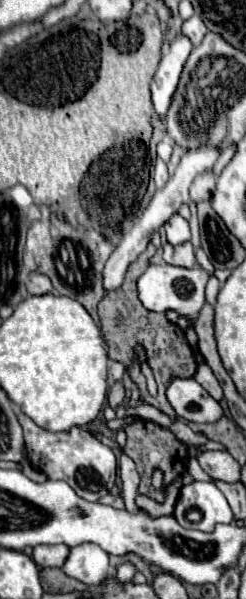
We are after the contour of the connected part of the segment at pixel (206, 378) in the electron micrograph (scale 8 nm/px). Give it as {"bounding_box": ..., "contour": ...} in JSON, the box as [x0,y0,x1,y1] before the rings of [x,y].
{"bounding_box":[195,353,223,401],"contour":[[[195,353],[195,357],[197,357],[197,363],[199,363],[199,367],[197,367],[197,373],[195,373],[195,381],[215,399],[215,401],[221,401],[223,399],[223,391],[221,391],[221,387],[219,387],[219,381],[215,379],[215,375],[211,373],[211,369],[207,367],[207,365],[201,365],[201,353]]]}

